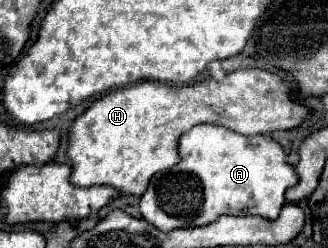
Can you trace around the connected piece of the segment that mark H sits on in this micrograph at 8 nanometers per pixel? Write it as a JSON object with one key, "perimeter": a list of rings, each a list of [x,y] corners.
{"perimeter":[[[237,70],[221,80],[189,86],[139,82],[95,100],[71,122],[67,148],[71,184],[105,184],[125,196],[139,198],[153,174],[179,162],[177,140],[193,126],[217,124],[239,134],[269,134],[295,128],[307,114],[305,106],[289,98],[287,84],[265,70]]]}

